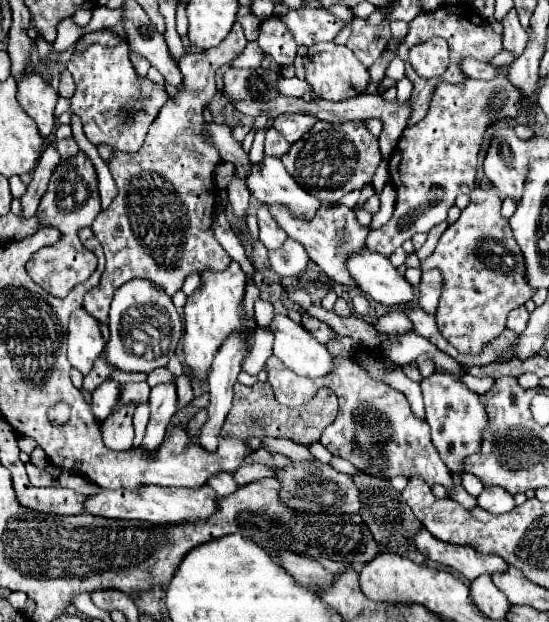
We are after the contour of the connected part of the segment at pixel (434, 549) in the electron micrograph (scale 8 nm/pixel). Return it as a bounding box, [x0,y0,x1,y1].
[413,526,507,580]

